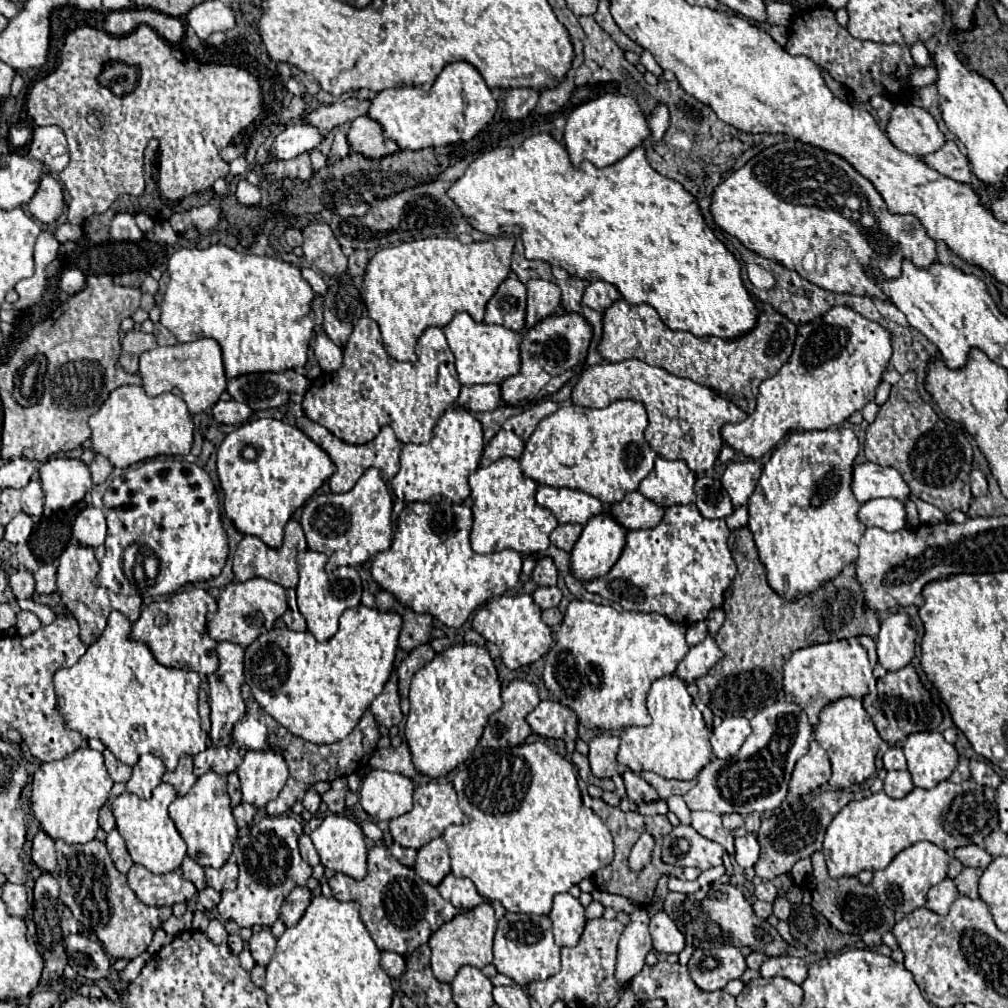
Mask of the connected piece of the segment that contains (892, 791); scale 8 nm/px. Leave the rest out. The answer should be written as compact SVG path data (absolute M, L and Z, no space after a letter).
M888 771L886 779L884 779L884 793L894 797L894 799L902 799L904 795L908 795L914 789L912 777L908 771Z

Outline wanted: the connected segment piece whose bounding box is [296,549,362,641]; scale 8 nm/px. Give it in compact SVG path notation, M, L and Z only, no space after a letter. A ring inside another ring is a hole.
M302 551L296 557L298 561L298 571L300 571L300 581L296 585L296 595L298 595L298 609L304 615L306 623L308 623L308 631L318 639L318 641L328 641L336 631L338 631L338 617L350 609L350 607L358 607L360 605L360 597L362 597L362 583L358 579L358 593L352 599L338 599L332 591L330 591L330 581L328 575L324 571L324 565L328 561L328 557L324 553L318 551Z

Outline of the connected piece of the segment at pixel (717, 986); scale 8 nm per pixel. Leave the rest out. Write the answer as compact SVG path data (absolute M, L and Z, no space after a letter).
M734 945L702 951L694 949L688 961L690 977L702 991L720 991L728 981L738 979L746 971L746 961Z

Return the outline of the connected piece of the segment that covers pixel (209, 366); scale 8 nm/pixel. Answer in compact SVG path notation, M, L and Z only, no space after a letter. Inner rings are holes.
M198 339L192 343L178 343L172 347L156 347L146 351L140 357L138 373L148 397L156 397L166 391L174 393L186 401L192 415L212 407L220 399L220 393L226 389L222 351L214 339Z

